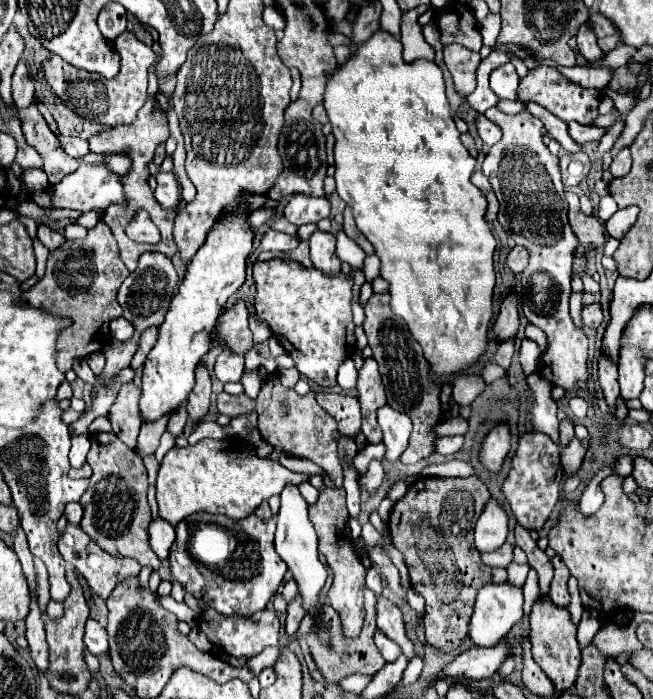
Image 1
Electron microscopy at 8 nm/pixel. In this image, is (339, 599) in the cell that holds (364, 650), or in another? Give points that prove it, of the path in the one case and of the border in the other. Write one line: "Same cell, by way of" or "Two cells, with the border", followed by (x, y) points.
Two cells, with the border (326, 603), (329, 603), (339, 613), (344, 635), (348, 639), (356, 638), (360, 636), (366, 616), (364, 607), (364, 591), (366, 587)

